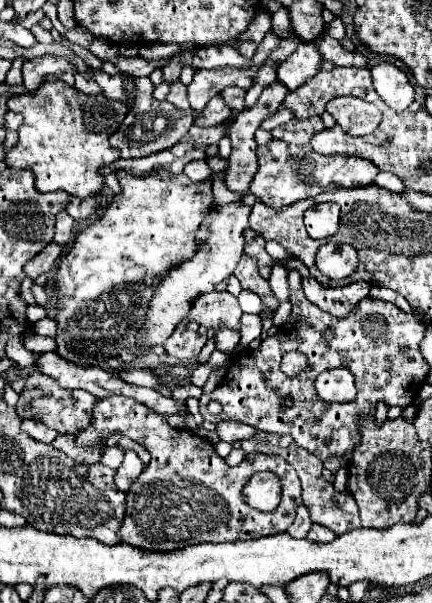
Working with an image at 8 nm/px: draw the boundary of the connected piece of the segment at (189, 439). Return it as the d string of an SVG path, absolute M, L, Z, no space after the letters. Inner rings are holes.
M109 396L99 400L91 426L75 438L81 448L103 450L109 436L121 434L151 454L151 464L131 484L127 492L127 518L119 536L131 546L145 550L175 550L201 542L237 542L285 532L293 518L295 506L301 502L301 484L295 468L275 454L251 452L239 466L229 466L213 448L213 444L191 430L171 428L165 414L149 406L125 398ZM269 470L279 476L283 486L281 504L273 512L261 512L243 500L243 488L255 472Z

